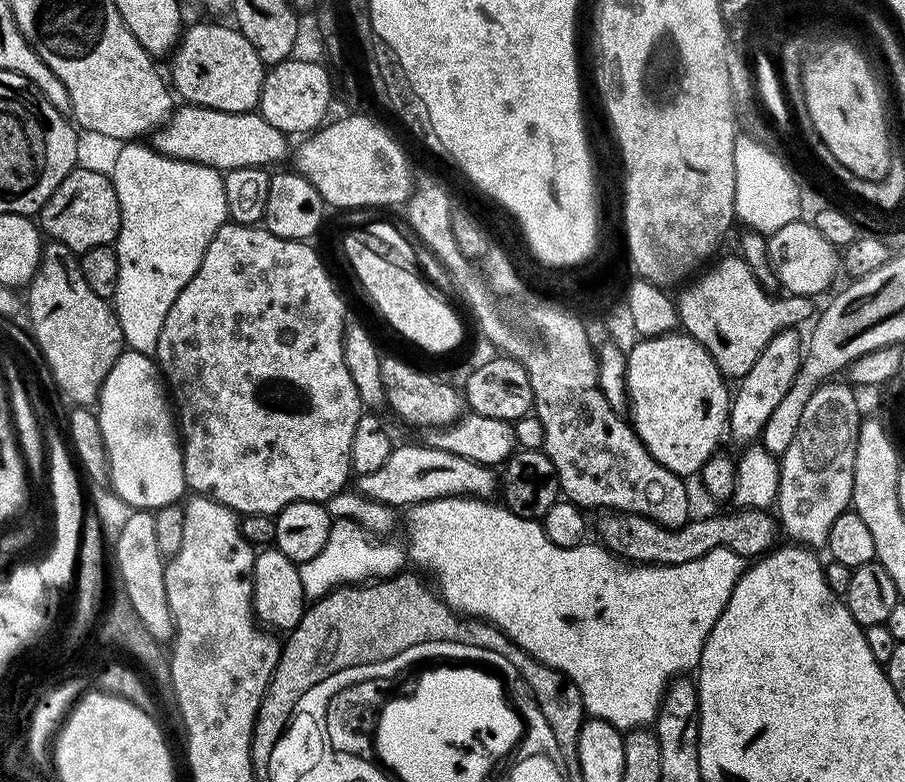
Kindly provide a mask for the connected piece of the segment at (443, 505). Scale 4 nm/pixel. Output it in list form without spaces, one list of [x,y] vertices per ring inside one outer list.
[[[445,496],[442,500],[425,500],[423,504],[414,504],[411,505],[407,509],[408,512],[408,548],[406,547],[406,556],[409,561],[412,560],[417,564],[420,569],[425,573],[433,572],[436,575],[436,580],[434,579],[435,587],[438,589],[438,595],[441,600],[444,601],[445,604],[448,605],[449,608],[454,612],[459,612],[462,616],[467,616],[469,618],[475,618],[477,620],[483,620],[487,623],[493,624],[493,626],[499,630],[499,632],[503,632],[505,636],[508,637],[509,640],[513,640],[518,647],[524,651],[528,652],[534,659],[539,660],[541,664],[546,665],[548,668],[552,668],[555,672],[560,672],[564,675],[566,679],[568,679],[577,690],[580,691],[580,697],[582,698],[582,702],[584,703],[584,711],[587,713],[589,717],[595,718],[597,720],[605,720],[606,722],[610,722],[610,726],[614,726],[615,728],[619,728],[621,730],[631,730],[634,728],[642,728],[648,725],[651,725],[653,721],[656,719],[656,715],[658,714],[658,710],[660,709],[660,701],[664,698],[664,693],[668,691],[668,685],[672,683],[673,680],[677,679],[681,674],[688,674],[693,671],[700,663],[700,655],[702,654],[702,650],[704,649],[704,643],[706,642],[706,638],[710,634],[710,630],[714,626],[714,622],[718,622],[718,618],[722,614],[722,610],[726,610],[726,606],[730,602],[730,596],[732,591],[734,590],[737,582],[740,581],[740,577],[744,575],[746,571],[746,560],[740,557],[738,554],[731,552],[731,550],[726,548],[716,548],[714,550],[710,550],[708,554],[702,555],[696,561],[690,562],[682,562],[681,565],[670,565],[670,564],[662,564],[659,566],[629,566],[627,563],[621,562],[617,559],[616,556],[612,555],[611,552],[608,551],[605,547],[601,546],[599,543],[594,542],[585,542],[583,544],[579,544],[578,546],[574,546],[573,548],[563,548],[562,546],[554,546],[554,542],[550,542],[549,540],[543,538],[537,538],[537,540],[531,540],[532,532],[530,529],[529,521],[523,520],[522,518],[518,518],[516,515],[511,512],[508,507],[503,506],[501,503],[492,504],[496,502],[489,502],[484,498],[469,498],[467,496]]]

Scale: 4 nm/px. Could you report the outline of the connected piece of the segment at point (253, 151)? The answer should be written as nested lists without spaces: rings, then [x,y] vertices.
[[[190,103],[180,107],[169,116],[167,124],[150,136],[151,147],[164,156],[205,164],[207,168],[229,170],[271,166],[288,152],[289,137],[266,123],[259,111],[223,112]]]

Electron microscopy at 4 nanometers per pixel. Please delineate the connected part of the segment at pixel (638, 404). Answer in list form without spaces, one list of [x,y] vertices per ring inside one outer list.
[[[669,334],[667,336],[657,336],[655,338],[644,338],[639,341],[641,344],[636,349],[627,353],[628,363],[628,399],[630,401],[630,416],[634,421],[636,435],[639,436],[640,441],[646,446],[646,450],[657,462],[662,466],[666,466],[670,471],[676,473],[681,478],[688,478],[688,475],[699,473],[703,468],[704,463],[714,455],[716,448],[720,444],[720,435],[725,435],[726,425],[730,420],[730,390],[726,385],[726,377],[718,370],[718,366],[714,362],[714,358],[708,351],[701,346],[699,342],[693,340],[687,334]]]

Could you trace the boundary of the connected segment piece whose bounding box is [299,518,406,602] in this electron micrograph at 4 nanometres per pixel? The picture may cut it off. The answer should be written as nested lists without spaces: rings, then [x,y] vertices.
[[[343,518],[333,519],[326,546],[322,546],[322,550],[318,550],[310,562],[299,565],[305,597],[315,602],[336,588],[399,576],[406,564],[405,553],[401,549],[399,552],[392,544],[375,544],[371,539],[375,540],[360,524]]]

